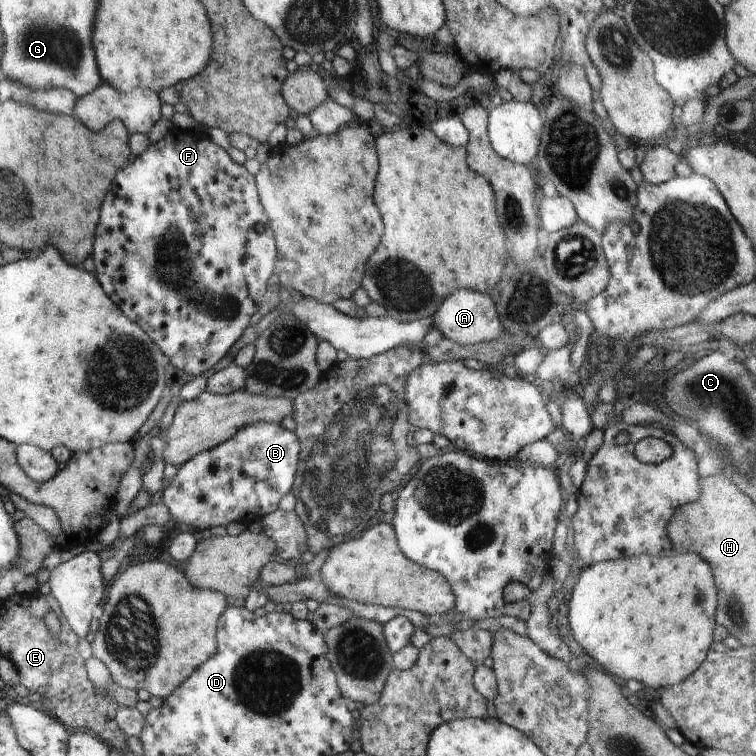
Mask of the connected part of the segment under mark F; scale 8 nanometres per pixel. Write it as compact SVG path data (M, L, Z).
M173 128L164 138L151 143L146 152L135 157L134 162L130 162L116 174L112 196L104 200L104 216L100 216L100 228L95 232L96 244L95 252L92 252L92 260L96 266L94 272L103 286L103 292L115 302L115 306L128 320L136 322L146 332L174 368L194 378L203 375L228 354L230 348L248 328L252 315L257 314L262 294L267 291L270 274L274 272L276 254L278 254L274 246L274 238L268 216L260 204L255 176L252 176L243 165L233 162L228 152L216 146L207 136Z

